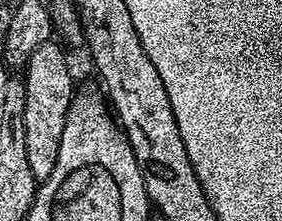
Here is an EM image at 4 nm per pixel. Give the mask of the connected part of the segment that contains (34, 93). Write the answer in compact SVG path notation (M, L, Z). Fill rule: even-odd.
M49 40L39 47L23 66L23 80L27 103L23 111L23 136L27 147L27 164L31 175L38 183L51 175L55 159L59 159L59 139L63 139L63 123L67 123L67 111L75 96L73 73L69 70L69 61L65 53L56 45L56 40Z

